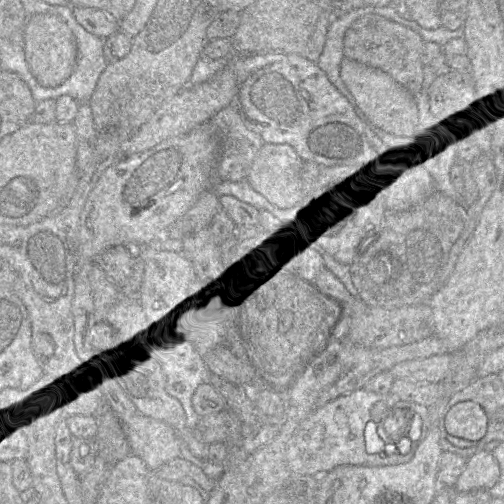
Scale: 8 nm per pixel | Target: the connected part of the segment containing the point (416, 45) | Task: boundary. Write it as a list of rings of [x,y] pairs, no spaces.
[[[371,13],[355,20],[347,29],[343,40],[343,54],[345,58],[382,70],[416,95],[421,91],[424,79],[424,65],[420,59],[423,44],[421,36],[410,28]]]

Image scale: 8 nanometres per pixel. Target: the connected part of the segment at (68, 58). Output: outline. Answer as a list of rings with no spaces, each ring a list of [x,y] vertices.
[[[53,14],[32,16],[24,30],[24,51],[29,68],[41,86],[57,87],[67,80],[76,64],[76,43],[66,22]]]

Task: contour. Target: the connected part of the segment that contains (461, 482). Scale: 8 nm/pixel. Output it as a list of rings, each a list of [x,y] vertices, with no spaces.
[[[480,450],[470,456],[454,487],[458,492],[488,490],[497,482],[500,468],[491,451]]]

